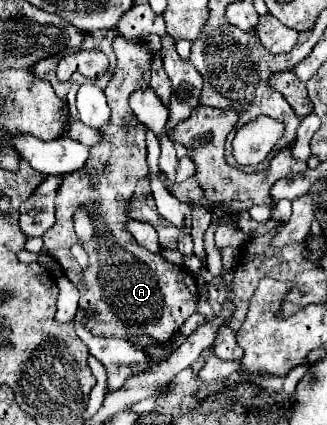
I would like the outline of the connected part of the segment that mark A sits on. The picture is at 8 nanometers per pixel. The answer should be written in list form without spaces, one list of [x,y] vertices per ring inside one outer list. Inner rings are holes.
[[[115,36],[113,38],[113,50],[117,56],[117,66],[113,72],[111,82],[105,88],[105,96],[111,108],[111,120],[99,128],[103,132],[103,144],[91,148],[91,160],[87,160],[85,168],[81,168],[79,172],[71,172],[67,176],[63,176],[63,184],[57,192],[57,200],[55,200],[55,224],[43,234],[43,242],[45,248],[51,256],[55,256],[59,260],[59,264],[65,270],[65,276],[77,286],[77,290],[81,292],[81,300],[79,304],[85,310],[93,310],[95,318],[87,320],[87,328],[95,334],[95,336],[115,336],[115,338],[125,338],[125,336],[137,336],[137,334],[147,334],[155,340],[169,340],[177,328],[195,312],[195,304],[199,300],[199,292],[197,292],[197,284],[195,278],[183,268],[183,266],[175,266],[169,264],[163,256],[149,252],[147,248],[139,246],[133,236],[129,236],[129,232],[123,228],[123,224],[127,224],[127,200],[133,196],[135,192],[135,182],[139,178],[147,176],[147,162],[145,162],[145,126],[135,118],[135,114],[131,112],[129,104],[127,104],[127,96],[131,96],[131,92],[147,88],[149,86],[149,64],[153,60],[153,52],[149,50],[147,44],[139,42],[139,44],[131,44],[129,40],[125,40],[123,36]],[[79,204],[87,204],[87,210],[93,214],[93,224],[97,228],[95,236],[91,242],[83,244],[85,252],[89,254],[89,266],[85,270],[79,268],[77,260],[71,254],[71,246],[77,242],[75,230],[73,230],[73,212]]]

